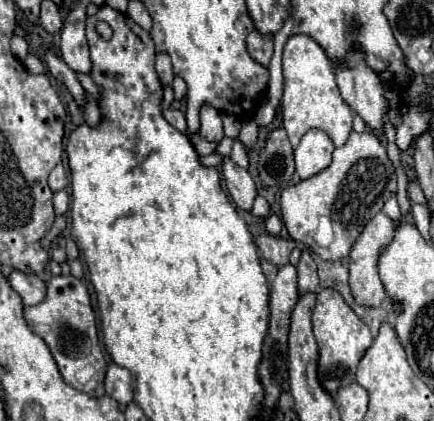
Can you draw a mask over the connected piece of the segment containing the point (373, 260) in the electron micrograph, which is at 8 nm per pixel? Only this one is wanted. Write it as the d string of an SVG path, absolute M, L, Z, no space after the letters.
M379 212L359 234L357 242L351 248L349 254L349 286L351 286L351 294L357 300L357 304L367 306L367 308L379 308L385 302L385 290L383 284L379 280L377 274L377 262L379 262L379 254L391 244L391 238L395 234L395 222L391 218L387 218L383 212Z

